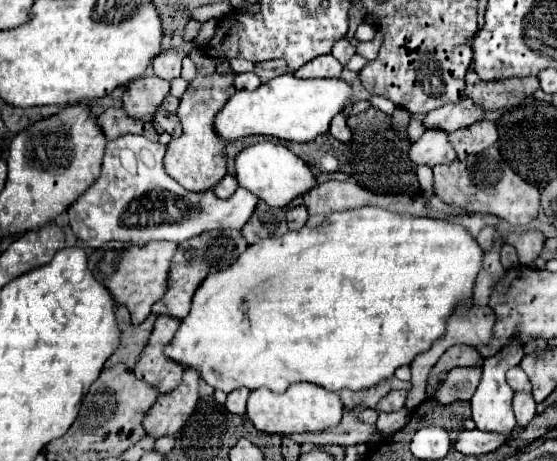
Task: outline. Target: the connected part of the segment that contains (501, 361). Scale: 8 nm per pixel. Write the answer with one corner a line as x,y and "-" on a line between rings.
506,345
494,357
484,359
482,381
480,381
474,397
470,399
470,403
472,403
472,419
476,423
476,429
488,431
488,433
502,433
502,435
508,435
508,433
512,433
516,429
516,417
514,417
514,411
512,411
512,395
514,395
514,391
506,383
504,375
506,375
506,371
510,367
518,365
522,357
524,357
522,345

